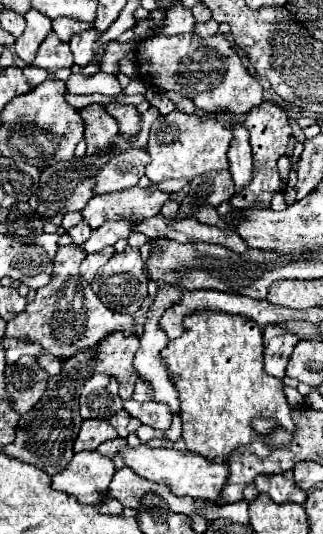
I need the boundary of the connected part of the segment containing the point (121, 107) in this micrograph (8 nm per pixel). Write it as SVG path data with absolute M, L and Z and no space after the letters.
M113 102L113 104L107 104L105 106L107 112L117 120L119 124L119 132L123 136L133 136L139 132L139 114L135 110L135 106L129 106L129 104L119 104L119 102Z

